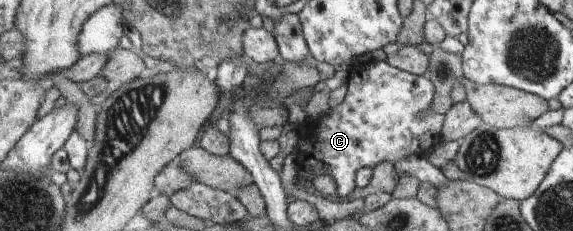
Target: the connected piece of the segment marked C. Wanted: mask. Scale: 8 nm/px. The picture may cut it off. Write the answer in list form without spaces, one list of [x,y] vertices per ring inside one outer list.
[[[377,61],[373,66],[364,70],[357,70],[348,81],[348,93],[345,100],[326,114],[325,117],[314,121],[310,126],[307,121],[299,129],[298,153],[301,155],[301,166],[310,166],[313,178],[327,175],[336,180],[338,184],[338,196],[345,198],[355,190],[355,176],[361,168],[368,166],[372,170],[381,163],[396,162],[413,155],[425,155],[438,142],[441,141],[441,130],[445,122],[445,113],[429,112],[425,116],[420,116],[423,110],[427,110],[433,104],[435,98],[435,86],[425,75],[416,75],[409,71],[404,71],[399,67],[394,67],[391,63]]]

